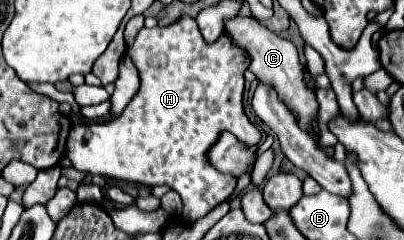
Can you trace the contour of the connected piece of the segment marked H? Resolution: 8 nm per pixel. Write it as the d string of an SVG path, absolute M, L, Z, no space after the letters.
M180 16L170 26L142 28L128 54L140 74L138 92L120 116L100 124L72 126L66 144L66 156L80 172L98 174L112 180L136 182L144 186L166 184L182 198L184 222L196 222L198 218L206 216L214 206L228 200L236 186L234 176L220 174L206 160L206 150L210 148L210 144L216 142L222 130L230 130L244 144L258 144L262 138L258 128L246 118L242 108L244 72L248 70L250 56L242 46L234 44L228 34L222 34L216 42L208 44L202 38L196 20L190 16Z

